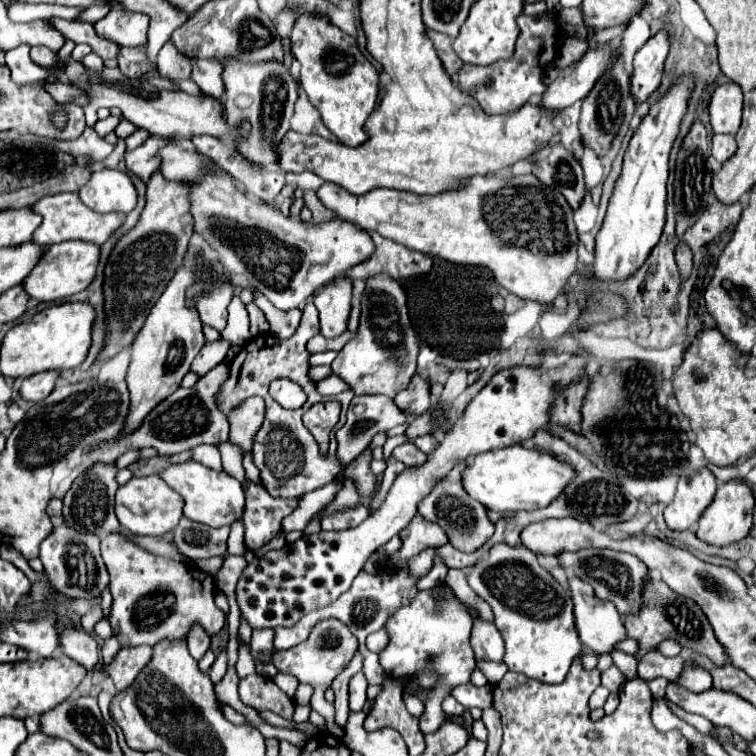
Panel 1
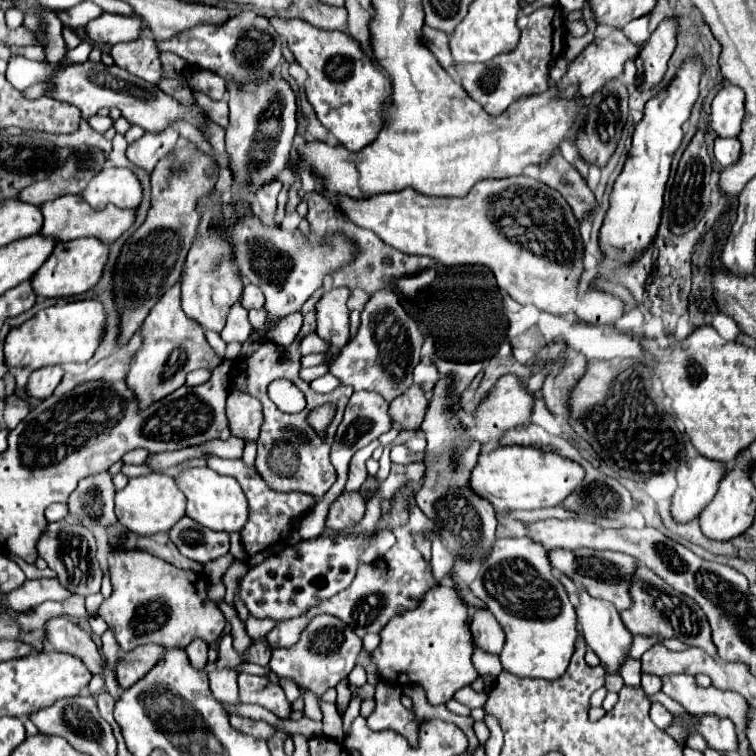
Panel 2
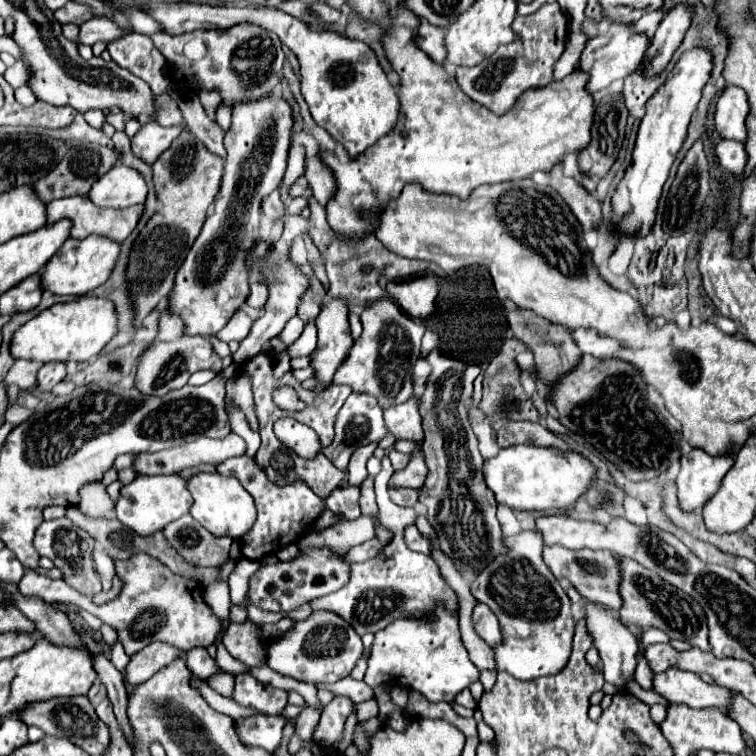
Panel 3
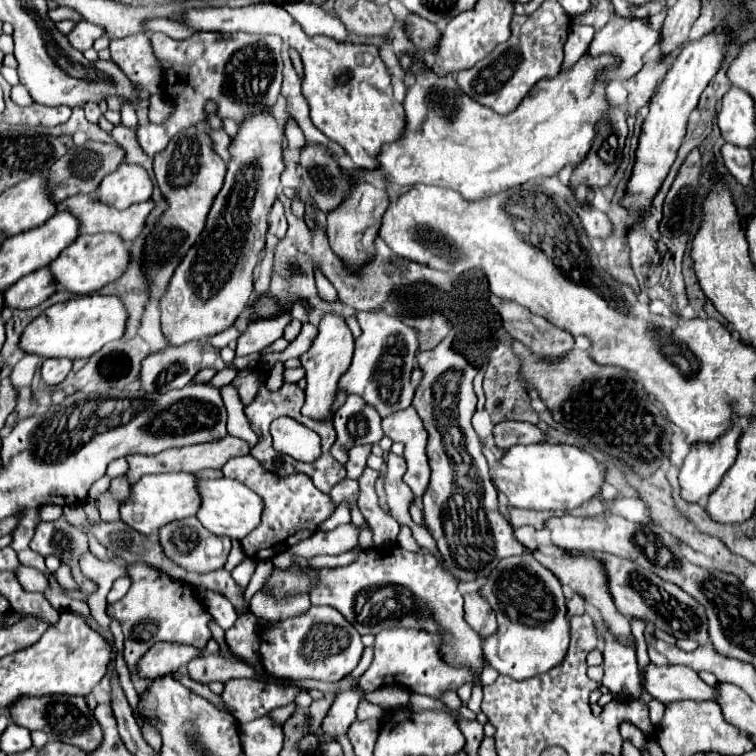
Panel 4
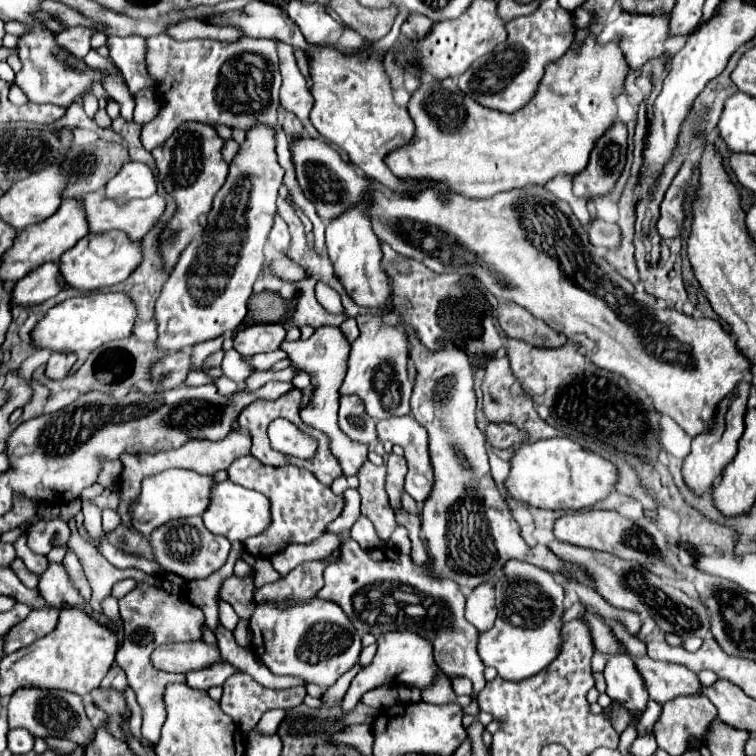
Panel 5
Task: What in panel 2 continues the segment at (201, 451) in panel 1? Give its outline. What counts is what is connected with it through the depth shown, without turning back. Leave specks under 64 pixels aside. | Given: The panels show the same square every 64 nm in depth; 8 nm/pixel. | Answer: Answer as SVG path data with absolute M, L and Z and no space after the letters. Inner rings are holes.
M204 456L206 460L206 466L210 470L216 470L218 474L230 474L234 476L246 498L248 498L248 504L250 504L250 520L246 522L244 530L242 530L242 544L244 544L244 550L248 556L254 556L282 540L288 538L290 530L292 530L292 524L298 516L306 514L310 510L310 506L314 504L314 496L310 494L300 494L300 492L288 492L288 494L280 494L280 492L274 492L270 490L264 480L260 478L260 474L256 470L250 470L244 466L242 460L222 460L218 456Z

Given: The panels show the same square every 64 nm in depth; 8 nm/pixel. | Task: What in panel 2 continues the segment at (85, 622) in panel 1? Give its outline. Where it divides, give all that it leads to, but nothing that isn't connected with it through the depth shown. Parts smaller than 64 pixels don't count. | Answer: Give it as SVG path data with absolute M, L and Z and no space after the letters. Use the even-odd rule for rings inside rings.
M94 594L94 596L88 596L86 598L86 622L90 622L92 618L96 618L98 616L98 608L100 608L100 604L102 604L102 594Z

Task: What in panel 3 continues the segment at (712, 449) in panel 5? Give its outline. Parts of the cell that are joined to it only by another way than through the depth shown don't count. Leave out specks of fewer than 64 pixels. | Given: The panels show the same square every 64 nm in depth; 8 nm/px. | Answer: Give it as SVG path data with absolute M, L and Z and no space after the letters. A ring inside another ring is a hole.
M692 450L688 456L682 456L680 474L676 478L680 508L684 512L702 508L720 488L732 464L732 456L708 456L704 450Z

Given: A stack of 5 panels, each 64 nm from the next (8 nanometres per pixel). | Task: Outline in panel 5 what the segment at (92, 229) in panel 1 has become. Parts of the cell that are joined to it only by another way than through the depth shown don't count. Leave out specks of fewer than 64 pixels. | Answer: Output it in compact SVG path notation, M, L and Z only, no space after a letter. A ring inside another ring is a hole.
M90 192L82 198L90 232L122 230L132 240L140 240L164 212L164 198L154 194L144 200L130 200L124 206L116 206L102 192Z

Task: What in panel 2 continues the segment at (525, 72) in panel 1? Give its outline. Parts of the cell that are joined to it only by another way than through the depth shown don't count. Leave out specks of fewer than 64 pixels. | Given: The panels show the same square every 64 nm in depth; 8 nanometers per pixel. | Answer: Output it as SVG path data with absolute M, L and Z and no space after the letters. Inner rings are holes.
M546 6L532 12L530 16L518 16L518 28L522 30L522 36L516 50L500 54L484 64L456 64L462 88L468 92L470 98L480 102L488 114L494 116L502 114L510 104L514 104L514 100L520 100L520 96L546 92L546 88L550 86L550 62L560 56L564 46L566 34L560 8Z

